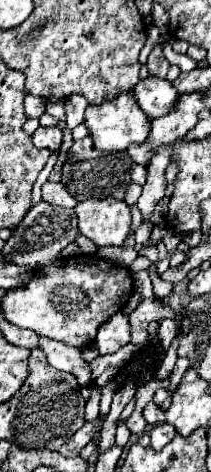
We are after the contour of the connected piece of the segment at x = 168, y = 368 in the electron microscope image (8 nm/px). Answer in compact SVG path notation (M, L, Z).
M179 331L175 338L172 340L170 347L166 350L166 355L157 368L157 373L155 373L155 375L157 375L159 379L165 379L165 377L168 377L172 373L174 366L178 360L177 348L181 335L182 334Z

